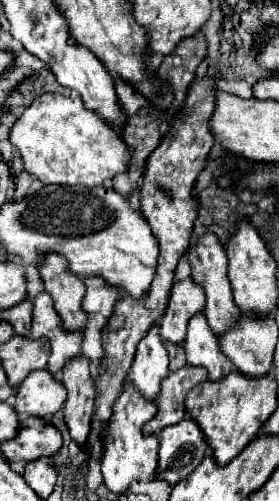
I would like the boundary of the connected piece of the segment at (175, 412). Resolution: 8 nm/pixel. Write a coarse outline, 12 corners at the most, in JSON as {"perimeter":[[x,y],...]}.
{"perimeter":[[201,366],[171,372],[157,398],[145,434],[185,418],[185,396],[207,380]]}

